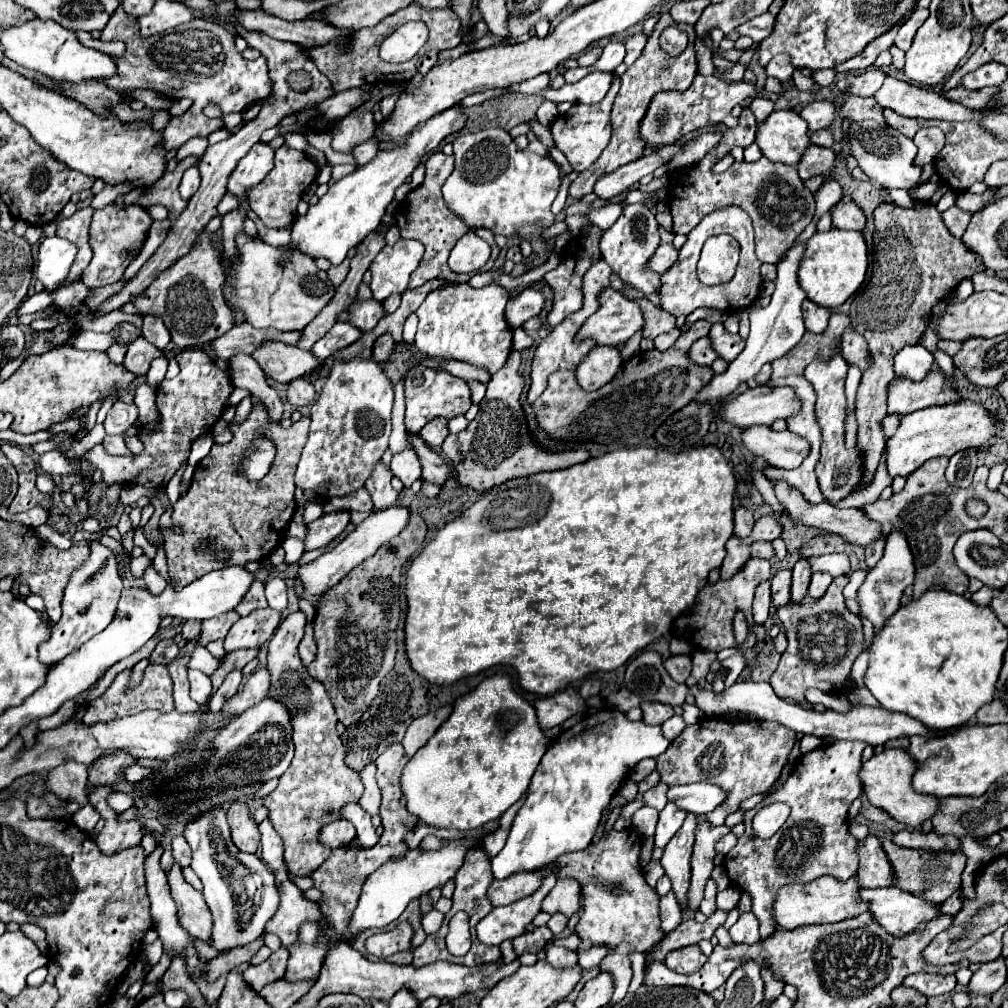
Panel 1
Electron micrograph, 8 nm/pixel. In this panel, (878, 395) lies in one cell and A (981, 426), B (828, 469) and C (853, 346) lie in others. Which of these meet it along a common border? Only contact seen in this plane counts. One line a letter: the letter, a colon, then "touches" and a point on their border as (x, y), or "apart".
A: touches (884, 447)
B: touches (861, 468)
C: touches (867, 345)

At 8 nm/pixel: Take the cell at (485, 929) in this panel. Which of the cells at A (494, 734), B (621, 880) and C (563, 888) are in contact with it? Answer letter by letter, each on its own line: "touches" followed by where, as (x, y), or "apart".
A: apart
B: touches (554, 871)
C: touches (548, 893)

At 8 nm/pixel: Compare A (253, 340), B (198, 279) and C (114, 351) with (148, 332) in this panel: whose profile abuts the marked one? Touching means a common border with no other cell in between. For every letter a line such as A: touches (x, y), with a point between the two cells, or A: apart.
A: apart
B: touches (163, 323)
C: apart

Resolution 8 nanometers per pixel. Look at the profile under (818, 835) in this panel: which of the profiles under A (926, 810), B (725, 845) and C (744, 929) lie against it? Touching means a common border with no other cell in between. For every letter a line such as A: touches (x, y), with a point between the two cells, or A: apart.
A: touches (860, 779)
B: touches (731, 848)
C: touches (758, 925)

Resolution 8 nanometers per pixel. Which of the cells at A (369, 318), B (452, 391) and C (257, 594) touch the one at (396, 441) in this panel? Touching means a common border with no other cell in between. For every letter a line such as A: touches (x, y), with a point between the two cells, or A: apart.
A: apart
B: touches (404, 408)
C: apart

